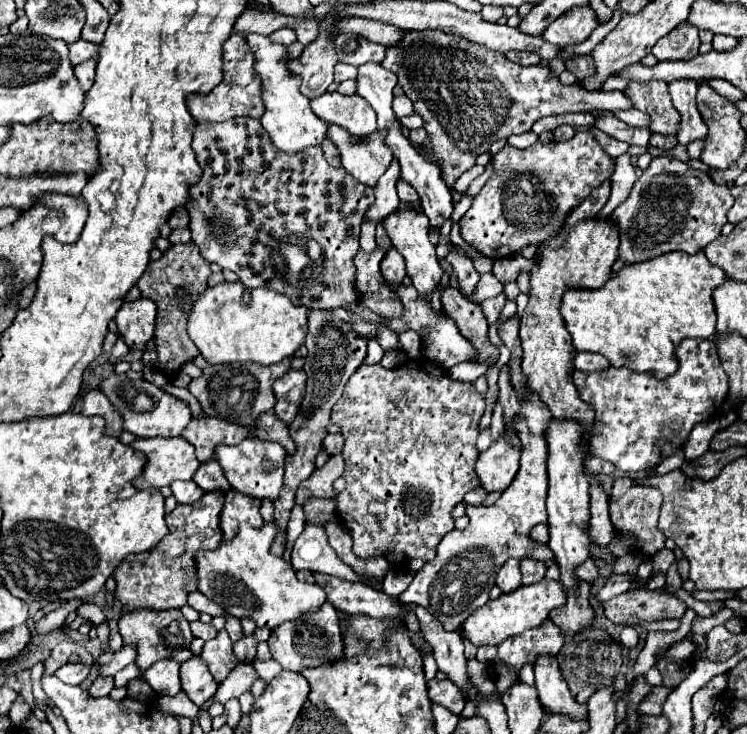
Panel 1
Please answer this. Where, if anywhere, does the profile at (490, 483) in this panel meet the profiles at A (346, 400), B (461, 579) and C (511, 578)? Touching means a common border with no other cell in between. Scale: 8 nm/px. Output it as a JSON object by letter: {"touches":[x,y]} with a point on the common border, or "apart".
{"A":{"touches":[476,472]},"B":{"touches":[517,472]},"C":"apart"}

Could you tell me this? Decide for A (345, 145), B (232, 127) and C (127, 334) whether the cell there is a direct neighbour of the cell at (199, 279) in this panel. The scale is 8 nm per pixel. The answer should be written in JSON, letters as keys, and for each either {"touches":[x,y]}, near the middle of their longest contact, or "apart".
{"A":"apart","B":{"touches":[200,253]},"C":{"touches":[156,312]}}

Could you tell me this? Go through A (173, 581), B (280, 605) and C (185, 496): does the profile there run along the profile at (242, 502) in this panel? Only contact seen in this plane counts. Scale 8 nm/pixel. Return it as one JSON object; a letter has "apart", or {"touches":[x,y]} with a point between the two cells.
{"A":{"touches":[219,516]},"B":{"touches":[238,527]},"C":"apart"}

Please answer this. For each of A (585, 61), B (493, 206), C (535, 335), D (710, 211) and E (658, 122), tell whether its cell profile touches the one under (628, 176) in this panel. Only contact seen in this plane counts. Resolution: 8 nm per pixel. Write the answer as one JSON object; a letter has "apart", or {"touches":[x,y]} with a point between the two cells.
{"A":"apart","B":{"touches":[613,169]},"C":{"touches":[602,219]},"D":{"touches":[624,199]},"E":"apart"}

